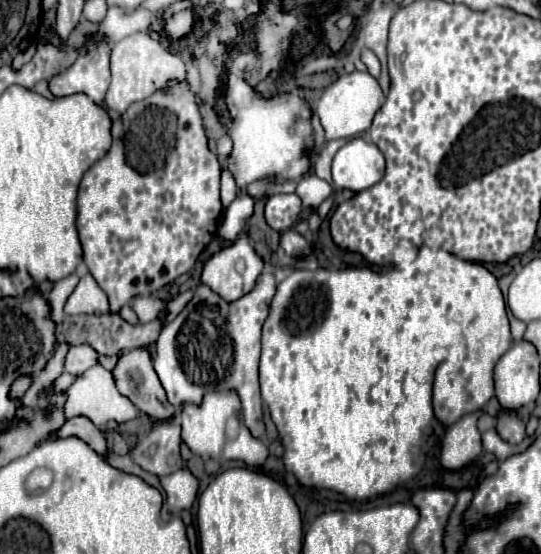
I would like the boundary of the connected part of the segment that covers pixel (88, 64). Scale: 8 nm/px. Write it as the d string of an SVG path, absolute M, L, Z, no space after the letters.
M102 29L90 35L90 43L84 53L50 81L54 97L68 97L76 93L88 95L96 105L104 105L108 81L110 81L110 41L104 39Z

